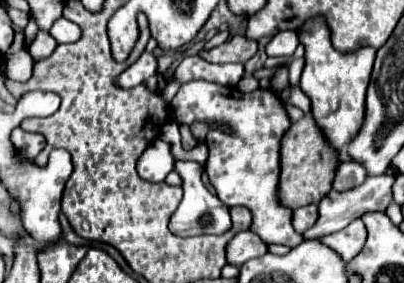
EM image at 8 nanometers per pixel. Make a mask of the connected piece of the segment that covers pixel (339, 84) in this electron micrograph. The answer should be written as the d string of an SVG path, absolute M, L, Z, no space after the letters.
M317 17L299 29L299 41L305 45L305 69L301 75L301 91L311 99L311 115L323 137L335 151L343 151L349 141L361 131L365 115L365 93L373 69L375 49L363 47L353 53L339 53L333 49L325 19Z

